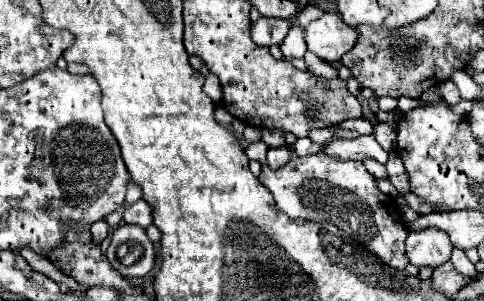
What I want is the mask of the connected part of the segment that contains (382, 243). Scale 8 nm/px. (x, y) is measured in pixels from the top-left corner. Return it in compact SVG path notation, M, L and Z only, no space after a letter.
M255 142L247 146L245 154L261 162L262 171L258 179L273 194L275 204L281 212L289 214L291 218L331 222L353 236L355 242L363 244L387 266L405 270L409 264L405 254L405 238L409 230L397 212L395 200L377 188L375 178L367 172L363 162L331 160L331 156L319 152L313 156L291 158L282 168L272 170L266 160L268 150L267 144Z

